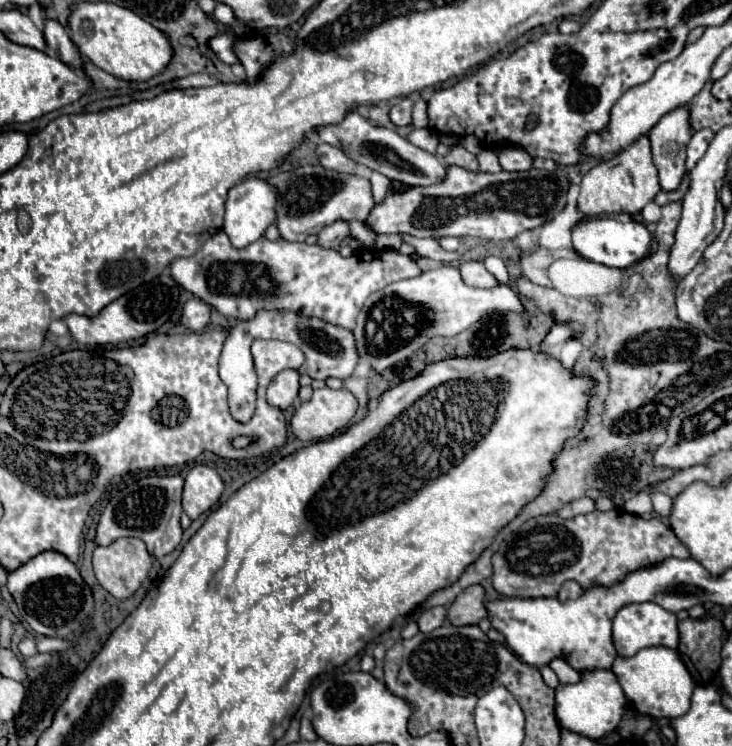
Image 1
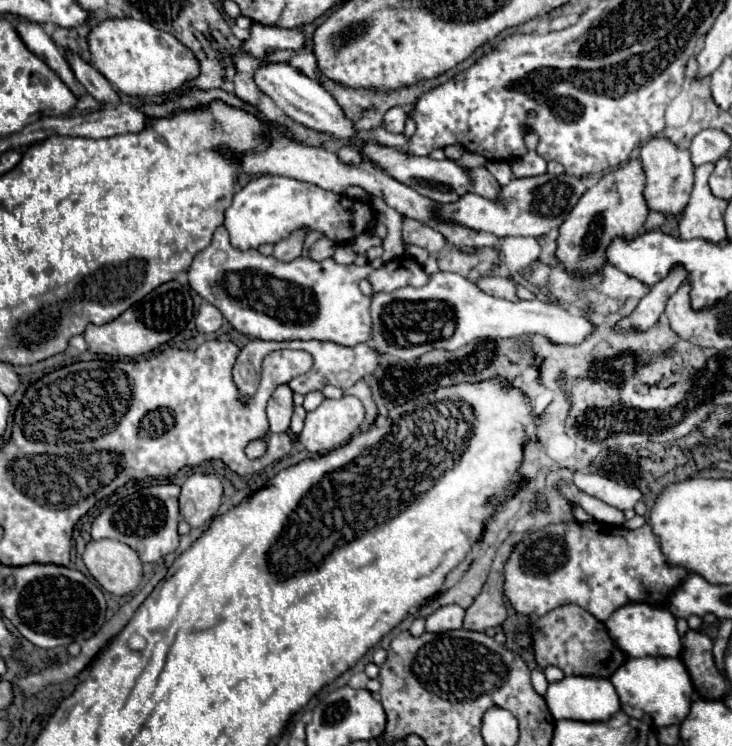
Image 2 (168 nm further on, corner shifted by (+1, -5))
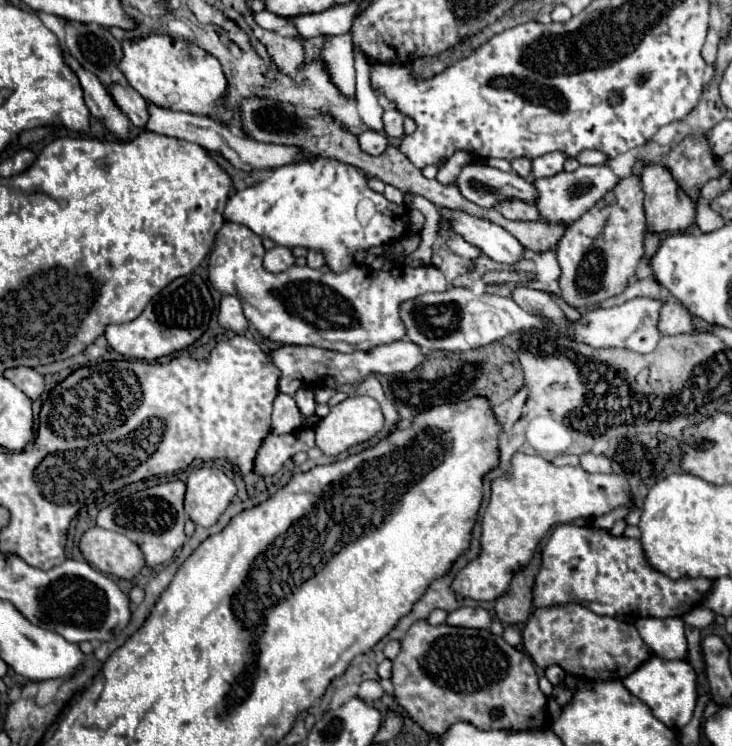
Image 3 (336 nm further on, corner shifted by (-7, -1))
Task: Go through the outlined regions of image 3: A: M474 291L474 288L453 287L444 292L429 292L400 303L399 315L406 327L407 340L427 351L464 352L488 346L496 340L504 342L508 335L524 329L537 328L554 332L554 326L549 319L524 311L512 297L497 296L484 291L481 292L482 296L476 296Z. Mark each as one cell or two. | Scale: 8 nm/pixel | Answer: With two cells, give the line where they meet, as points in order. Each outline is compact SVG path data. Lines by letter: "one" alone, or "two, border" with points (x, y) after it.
A: one

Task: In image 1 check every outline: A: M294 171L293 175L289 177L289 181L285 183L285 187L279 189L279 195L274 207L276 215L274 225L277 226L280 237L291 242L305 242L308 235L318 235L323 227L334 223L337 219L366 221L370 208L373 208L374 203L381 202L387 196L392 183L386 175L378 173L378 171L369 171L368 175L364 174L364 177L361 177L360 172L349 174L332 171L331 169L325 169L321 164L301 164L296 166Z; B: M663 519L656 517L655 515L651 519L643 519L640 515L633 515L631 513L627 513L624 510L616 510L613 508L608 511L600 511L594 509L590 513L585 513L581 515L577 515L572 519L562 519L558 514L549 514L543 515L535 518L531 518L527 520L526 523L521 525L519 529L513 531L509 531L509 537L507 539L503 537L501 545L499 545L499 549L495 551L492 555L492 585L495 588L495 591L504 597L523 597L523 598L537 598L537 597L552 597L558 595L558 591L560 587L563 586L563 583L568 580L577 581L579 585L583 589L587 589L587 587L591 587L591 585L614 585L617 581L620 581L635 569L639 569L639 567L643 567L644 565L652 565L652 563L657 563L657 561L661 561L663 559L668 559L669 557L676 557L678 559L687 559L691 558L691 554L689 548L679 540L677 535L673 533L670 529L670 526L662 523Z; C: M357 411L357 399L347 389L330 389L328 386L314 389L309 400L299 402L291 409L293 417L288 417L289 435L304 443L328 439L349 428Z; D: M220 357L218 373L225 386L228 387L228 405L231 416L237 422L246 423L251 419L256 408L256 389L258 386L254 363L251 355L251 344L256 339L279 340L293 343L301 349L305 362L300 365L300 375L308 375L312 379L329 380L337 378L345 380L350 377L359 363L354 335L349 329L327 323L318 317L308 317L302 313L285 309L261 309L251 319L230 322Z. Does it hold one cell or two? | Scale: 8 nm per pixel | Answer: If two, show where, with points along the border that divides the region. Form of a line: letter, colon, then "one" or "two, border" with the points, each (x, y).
A: two, border (367, 175), (370, 181), (371, 194), (376, 202)
B: one
C: one
D: one

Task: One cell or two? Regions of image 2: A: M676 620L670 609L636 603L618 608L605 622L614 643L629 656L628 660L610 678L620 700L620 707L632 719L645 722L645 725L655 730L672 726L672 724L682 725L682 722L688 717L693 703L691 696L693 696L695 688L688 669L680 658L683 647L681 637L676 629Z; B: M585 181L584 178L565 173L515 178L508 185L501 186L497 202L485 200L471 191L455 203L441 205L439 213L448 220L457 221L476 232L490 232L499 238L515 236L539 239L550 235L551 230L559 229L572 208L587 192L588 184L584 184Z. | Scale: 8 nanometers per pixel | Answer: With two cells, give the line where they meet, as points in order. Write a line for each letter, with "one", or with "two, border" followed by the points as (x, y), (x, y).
A: two, border (629, 657), (661, 655), (679, 658)
B: one

